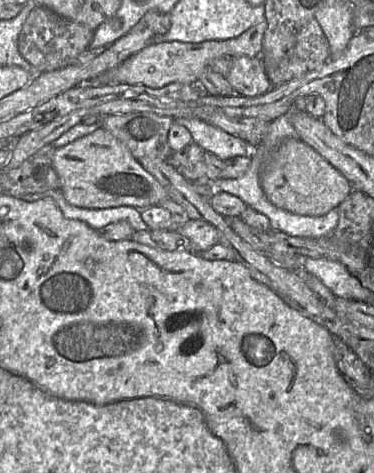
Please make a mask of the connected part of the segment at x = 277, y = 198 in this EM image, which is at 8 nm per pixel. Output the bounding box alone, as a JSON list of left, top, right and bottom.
[259,138,353,215]

